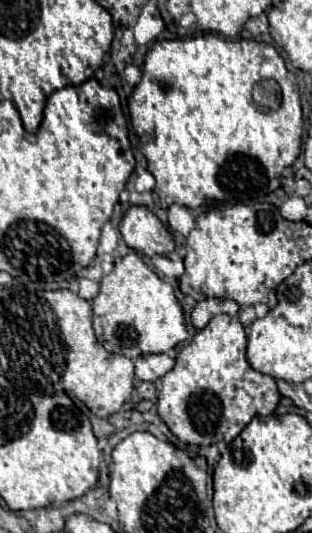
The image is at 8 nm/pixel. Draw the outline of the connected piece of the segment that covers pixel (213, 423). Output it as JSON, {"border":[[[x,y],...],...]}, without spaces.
{"border":[[[216,314],[206,328],[198,330],[190,344],[186,344],[178,356],[174,368],[162,376],[158,394],[158,414],[170,428],[170,432],[184,444],[210,446],[218,442],[232,442],[254,416],[274,414],[280,400],[276,380],[256,372],[246,360],[246,332],[244,326],[228,314]]]}

